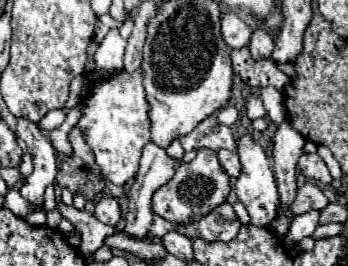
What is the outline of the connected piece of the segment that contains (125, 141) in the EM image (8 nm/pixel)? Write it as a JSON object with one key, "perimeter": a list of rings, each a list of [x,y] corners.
{"perimeter":[[[139,67],[135,73],[127,73],[123,69],[95,83],[87,97],[81,101],[81,119],[77,127],[83,129],[101,175],[115,185],[125,185],[131,181],[139,169],[141,149],[151,139],[149,105],[143,89],[143,69]]]}

